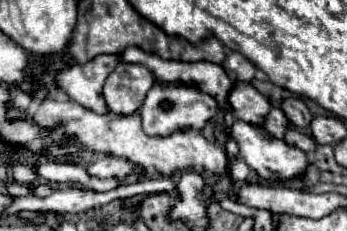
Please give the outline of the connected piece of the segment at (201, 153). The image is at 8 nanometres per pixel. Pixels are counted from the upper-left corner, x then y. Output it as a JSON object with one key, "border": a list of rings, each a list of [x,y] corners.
{"border":[[[45,70],[42,81],[48,89],[48,97],[46,101],[42,101],[34,109],[34,119],[42,127],[56,127],[58,133],[66,133],[66,135],[74,137],[76,143],[88,147],[90,151],[124,157],[130,163],[134,163],[136,167],[140,167],[144,171],[156,171],[164,177],[170,177],[178,171],[192,171],[192,169],[208,171],[214,175],[224,175],[226,169],[232,167],[232,157],[228,157],[220,145],[210,143],[202,133],[182,131],[182,133],[174,133],[174,137],[164,137],[164,139],[150,137],[142,129],[140,113],[132,113],[132,115],[104,113],[104,115],[98,115],[98,113],[78,105],[76,101],[71,101],[61,89],[55,88],[55,75],[56,73]]]}

